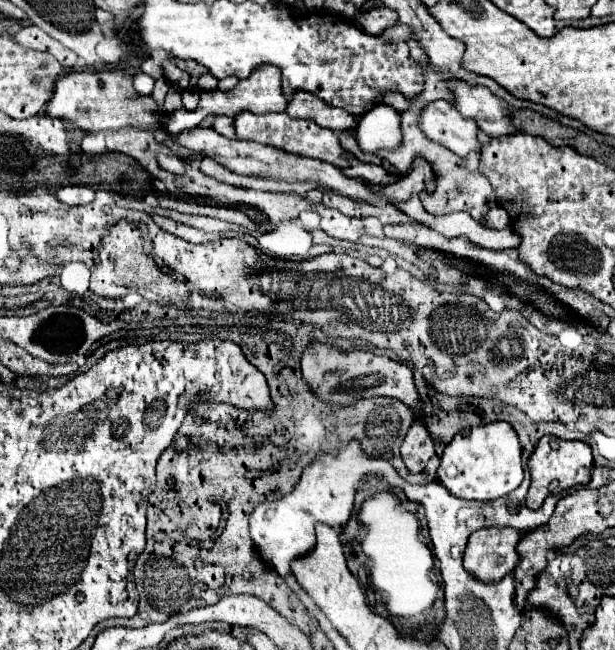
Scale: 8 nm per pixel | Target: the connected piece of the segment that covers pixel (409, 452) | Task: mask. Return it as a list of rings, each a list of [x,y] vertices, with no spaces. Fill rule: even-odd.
[[[415,422],[413,430],[407,432],[407,436],[403,440],[403,446],[401,446],[401,458],[407,466],[407,470],[411,474],[423,472],[423,468],[427,466],[427,462],[433,454],[435,454],[433,440],[429,438],[425,426],[421,422]]]

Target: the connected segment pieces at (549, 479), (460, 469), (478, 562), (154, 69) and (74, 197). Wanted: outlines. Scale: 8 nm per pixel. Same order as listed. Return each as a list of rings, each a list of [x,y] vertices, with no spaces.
[[[541,438],[539,440],[539,450],[535,450],[527,462],[531,470],[531,486],[527,492],[527,508],[537,510],[543,500],[551,494],[563,494],[575,486],[585,486],[591,478],[591,468],[593,468],[593,456],[591,448],[585,442],[579,440],[561,440],[561,438]]]
[[[497,420],[457,434],[443,450],[437,478],[449,490],[449,494],[463,500],[497,500],[513,492],[523,482],[521,444],[513,426]]]
[[[483,528],[471,534],[463,558],[463,568],[475,574],[479,582],[499,582],[513,572],[519,562],[517,542],[521,534],[517,530]]]
[[[147,58],[147,60],[143,62],[141,70],[143,70],[145,74],[149,74],[149,76],[151,76],[154,80],[163,76],[163,72],[161,72],[161,68],[159,68],[159,64],[157,64],[157,60],[155,60],[155,58]]]
[[[67,186],[67,188],[61,188],[57,192],[57,198],[67,206],[79,206],[79,204],[93,202],[95,192],[91,188],[85,188],[85,186]]]

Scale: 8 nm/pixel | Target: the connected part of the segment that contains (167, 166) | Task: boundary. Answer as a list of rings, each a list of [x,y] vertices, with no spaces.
[[[159,154],[159,156],[157,156],[157,160],[159,160],[159,166],[163,166],[163,170],[167,170],[167,172],[171,172],[171,174],[183,174],[181,158]]]

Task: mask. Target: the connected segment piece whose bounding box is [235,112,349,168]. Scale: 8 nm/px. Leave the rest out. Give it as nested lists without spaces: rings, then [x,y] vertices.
[[[279,112],[279,114],[239,114],[239,118],[235,118],[235,132],[237,132],[239,140],[255,140],[259,144],[275,146],[275,148],[281,148],[281,150],[291,152],[291,154],[309,156],[309,158],[329,162],[337,168],[349,166],[347,158],[343,156],[345,150],[339,144],[337,132],[329,130],[329,128],[321,128],[319,124],[315,124],[309,118],[291,118],[287,112]]]

